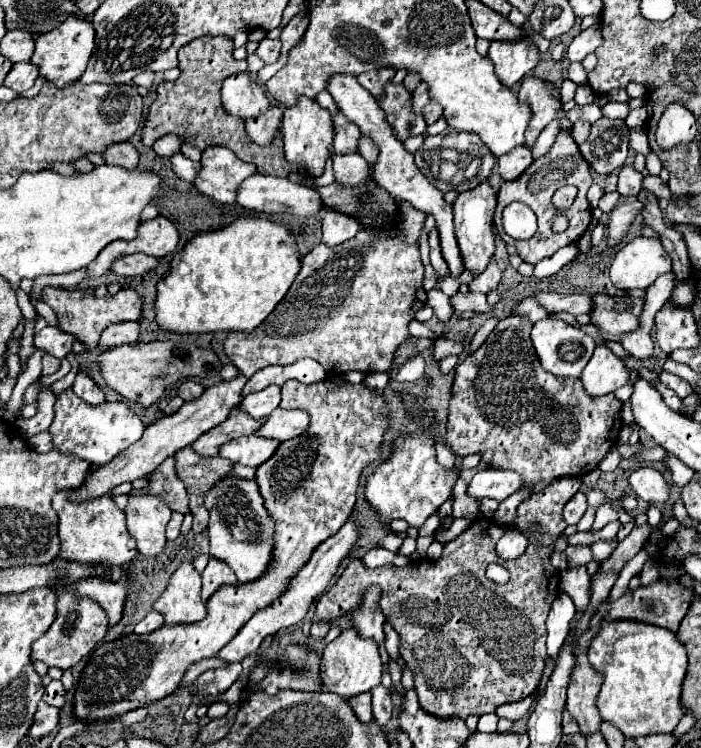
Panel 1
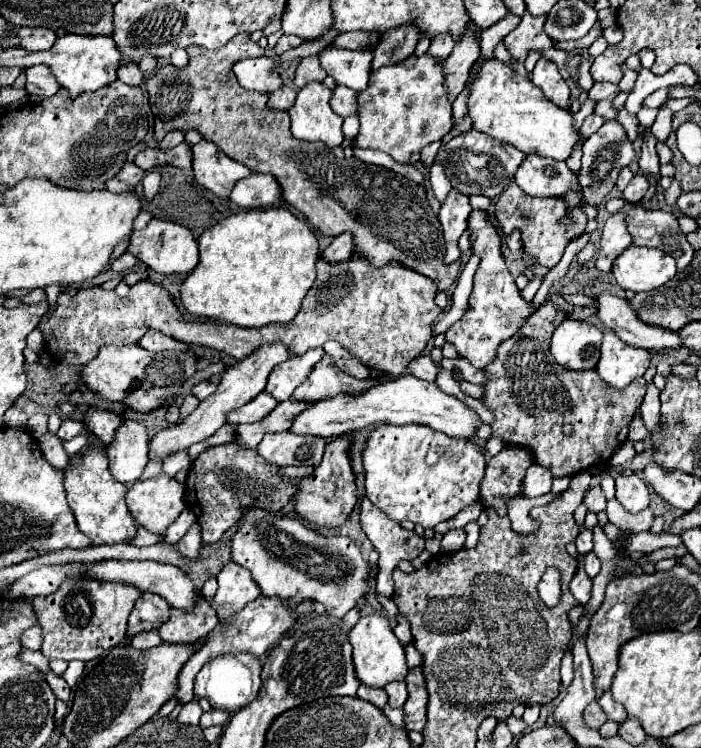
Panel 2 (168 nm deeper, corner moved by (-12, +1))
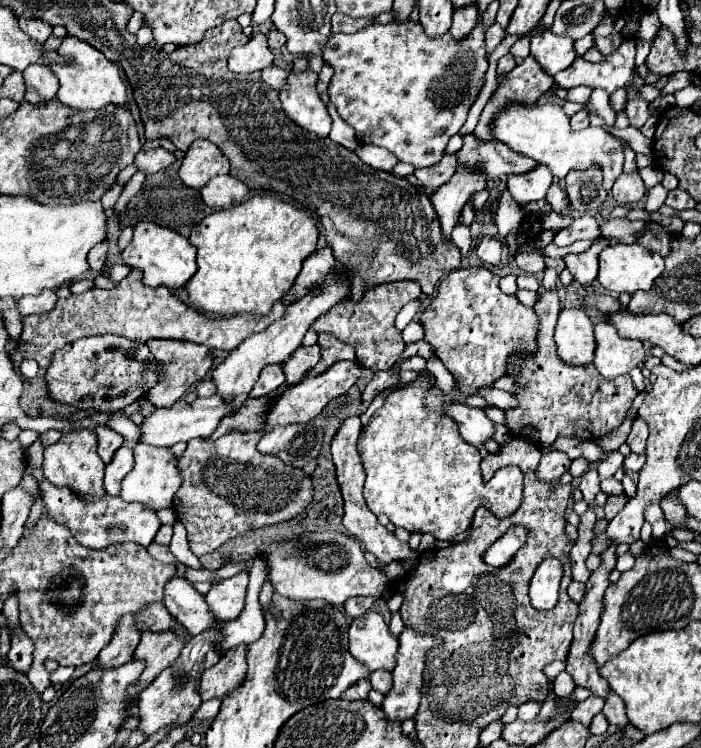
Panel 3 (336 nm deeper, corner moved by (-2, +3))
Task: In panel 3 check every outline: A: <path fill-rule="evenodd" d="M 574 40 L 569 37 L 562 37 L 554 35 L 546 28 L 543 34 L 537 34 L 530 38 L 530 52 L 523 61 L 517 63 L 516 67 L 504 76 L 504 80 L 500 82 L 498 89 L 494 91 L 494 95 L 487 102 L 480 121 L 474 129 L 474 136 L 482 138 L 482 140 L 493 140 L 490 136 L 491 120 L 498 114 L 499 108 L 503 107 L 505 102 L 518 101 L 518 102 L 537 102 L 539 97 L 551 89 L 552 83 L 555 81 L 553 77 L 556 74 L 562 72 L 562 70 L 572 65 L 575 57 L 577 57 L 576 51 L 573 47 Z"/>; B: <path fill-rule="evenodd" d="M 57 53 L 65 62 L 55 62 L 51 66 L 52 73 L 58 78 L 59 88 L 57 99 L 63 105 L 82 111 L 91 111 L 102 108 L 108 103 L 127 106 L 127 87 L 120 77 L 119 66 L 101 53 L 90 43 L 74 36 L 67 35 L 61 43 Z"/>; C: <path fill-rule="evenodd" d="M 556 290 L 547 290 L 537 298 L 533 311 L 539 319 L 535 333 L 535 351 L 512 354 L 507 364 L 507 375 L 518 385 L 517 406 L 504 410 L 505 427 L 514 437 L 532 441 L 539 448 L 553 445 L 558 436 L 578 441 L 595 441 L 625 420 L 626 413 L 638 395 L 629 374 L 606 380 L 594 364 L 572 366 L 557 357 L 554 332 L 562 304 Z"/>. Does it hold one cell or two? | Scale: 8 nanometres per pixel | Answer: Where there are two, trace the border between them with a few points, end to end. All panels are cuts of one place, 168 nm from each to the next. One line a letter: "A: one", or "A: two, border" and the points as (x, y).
A: two, border (531, 53), (531, 56), (538, 65), (552, 78)
B: one
C: one

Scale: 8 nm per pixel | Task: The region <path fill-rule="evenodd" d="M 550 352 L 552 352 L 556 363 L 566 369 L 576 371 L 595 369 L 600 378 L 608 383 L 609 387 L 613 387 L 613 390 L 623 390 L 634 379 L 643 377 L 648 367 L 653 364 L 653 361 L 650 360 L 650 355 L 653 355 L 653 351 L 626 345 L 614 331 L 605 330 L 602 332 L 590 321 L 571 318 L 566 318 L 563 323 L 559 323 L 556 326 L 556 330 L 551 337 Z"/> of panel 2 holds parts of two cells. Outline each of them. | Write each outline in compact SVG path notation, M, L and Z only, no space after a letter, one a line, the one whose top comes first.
M566 318L556 326L550 352L560 366L576 371L595 369L600 359L603 332L594 323Z
M611 330L603 332L600 354L600 359L598 360L598 364L596 364L595 370L600 375L600 378L608 383L609 387L613 387L613 390L623 390L634 379L643 377L648 367L653 364L653 361L650 360L650 355L653 355L653 351L626 345Z

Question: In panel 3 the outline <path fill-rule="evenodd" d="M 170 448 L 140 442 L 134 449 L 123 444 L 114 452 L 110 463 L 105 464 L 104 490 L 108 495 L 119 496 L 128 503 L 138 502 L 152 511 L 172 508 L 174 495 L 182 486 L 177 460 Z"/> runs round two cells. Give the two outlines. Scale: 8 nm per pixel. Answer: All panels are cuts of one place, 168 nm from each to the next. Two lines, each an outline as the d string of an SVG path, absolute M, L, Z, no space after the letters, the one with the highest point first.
M140 442L133 449L135 464L127 477L122 479L119 497L128 503L138 502L152 511L172 508L174 495L182 486L177 460L170 448L157 447Z
M123 444L114 452L110 463L105 464L104 490L108 495L119 496L122 479L132 471L135 457L132 448Z

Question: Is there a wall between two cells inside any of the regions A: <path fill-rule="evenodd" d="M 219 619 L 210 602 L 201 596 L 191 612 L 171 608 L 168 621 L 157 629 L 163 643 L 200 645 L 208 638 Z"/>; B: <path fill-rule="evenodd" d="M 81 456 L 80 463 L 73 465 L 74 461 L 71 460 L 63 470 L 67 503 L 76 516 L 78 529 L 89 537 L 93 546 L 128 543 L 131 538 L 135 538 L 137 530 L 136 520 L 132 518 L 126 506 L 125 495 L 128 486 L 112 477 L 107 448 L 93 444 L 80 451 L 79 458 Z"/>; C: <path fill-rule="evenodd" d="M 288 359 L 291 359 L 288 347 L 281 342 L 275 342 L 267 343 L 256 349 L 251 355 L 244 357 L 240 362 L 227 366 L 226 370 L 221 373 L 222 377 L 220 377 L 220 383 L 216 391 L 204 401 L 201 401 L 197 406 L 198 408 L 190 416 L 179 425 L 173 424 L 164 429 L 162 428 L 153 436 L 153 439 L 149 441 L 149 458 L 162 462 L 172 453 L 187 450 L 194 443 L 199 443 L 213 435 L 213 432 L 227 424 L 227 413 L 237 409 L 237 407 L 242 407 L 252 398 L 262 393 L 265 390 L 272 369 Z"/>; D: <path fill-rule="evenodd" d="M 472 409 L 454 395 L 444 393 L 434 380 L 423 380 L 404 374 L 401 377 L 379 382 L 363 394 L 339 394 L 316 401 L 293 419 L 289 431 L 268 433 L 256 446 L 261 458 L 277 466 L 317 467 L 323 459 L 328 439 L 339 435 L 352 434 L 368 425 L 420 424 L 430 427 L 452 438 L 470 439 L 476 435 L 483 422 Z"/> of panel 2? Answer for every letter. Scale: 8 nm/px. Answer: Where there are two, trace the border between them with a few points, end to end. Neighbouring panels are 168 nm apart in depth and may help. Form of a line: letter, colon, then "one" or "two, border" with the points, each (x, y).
A: one
B: one
C: one
D: two, border (289, 431), (298, 434), (315, 434), (327, 439)

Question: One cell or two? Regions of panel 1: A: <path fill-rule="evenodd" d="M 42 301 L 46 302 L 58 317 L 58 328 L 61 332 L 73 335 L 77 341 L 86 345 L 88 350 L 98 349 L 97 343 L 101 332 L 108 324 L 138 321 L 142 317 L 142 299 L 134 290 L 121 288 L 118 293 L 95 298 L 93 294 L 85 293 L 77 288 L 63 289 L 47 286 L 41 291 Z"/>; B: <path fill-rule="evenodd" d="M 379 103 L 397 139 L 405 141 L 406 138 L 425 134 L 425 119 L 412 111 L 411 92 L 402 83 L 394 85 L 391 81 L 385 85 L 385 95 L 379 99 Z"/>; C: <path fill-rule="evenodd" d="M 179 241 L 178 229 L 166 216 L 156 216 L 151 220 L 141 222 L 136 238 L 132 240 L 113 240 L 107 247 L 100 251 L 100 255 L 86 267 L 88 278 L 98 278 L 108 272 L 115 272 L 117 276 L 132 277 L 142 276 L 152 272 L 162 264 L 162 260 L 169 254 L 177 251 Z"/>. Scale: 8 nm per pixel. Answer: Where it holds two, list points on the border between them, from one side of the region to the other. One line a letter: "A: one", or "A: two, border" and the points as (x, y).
A: one
B: one
C: two, border (162, 259), (142, 252), (131, 253), (120, 256), (111, 265), (111, 270)

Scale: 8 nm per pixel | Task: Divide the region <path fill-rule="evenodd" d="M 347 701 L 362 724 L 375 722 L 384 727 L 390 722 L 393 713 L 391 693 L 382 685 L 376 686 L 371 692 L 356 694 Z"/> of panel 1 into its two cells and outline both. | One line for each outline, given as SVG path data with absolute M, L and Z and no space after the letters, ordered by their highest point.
M382 685L371 690L373 721L380 727L386 726L392 717L393 705L391 693Z
M371 692L356 694L352 698L347 699L350 708L355 712L356 718L362 724L373 723L373 713L371 705Z

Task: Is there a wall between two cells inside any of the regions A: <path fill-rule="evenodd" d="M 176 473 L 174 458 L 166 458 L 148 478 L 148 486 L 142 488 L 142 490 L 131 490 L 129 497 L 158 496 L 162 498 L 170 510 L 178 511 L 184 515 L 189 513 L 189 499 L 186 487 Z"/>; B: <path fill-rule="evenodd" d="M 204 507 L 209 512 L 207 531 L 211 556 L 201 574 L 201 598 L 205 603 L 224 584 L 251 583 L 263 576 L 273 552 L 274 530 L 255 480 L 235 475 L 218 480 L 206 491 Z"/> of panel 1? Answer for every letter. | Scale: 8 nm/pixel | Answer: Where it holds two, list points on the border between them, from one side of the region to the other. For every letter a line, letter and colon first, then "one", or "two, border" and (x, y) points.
A: one
B: two, border (211, 557), (221, 559), (234, 572), (238, 581)

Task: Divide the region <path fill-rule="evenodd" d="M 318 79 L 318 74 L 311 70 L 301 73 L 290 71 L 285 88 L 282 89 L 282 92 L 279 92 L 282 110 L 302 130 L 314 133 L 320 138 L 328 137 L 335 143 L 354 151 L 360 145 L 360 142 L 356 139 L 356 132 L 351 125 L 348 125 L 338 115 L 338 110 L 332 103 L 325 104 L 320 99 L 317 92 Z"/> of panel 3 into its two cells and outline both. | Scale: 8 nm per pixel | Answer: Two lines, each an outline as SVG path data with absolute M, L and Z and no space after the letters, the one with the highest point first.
M311 70L301 73L290 71L279 98L282 110L291 121L302 130L325 138L332 128L332 118L317 92L318 79L318 74Z
M328 102L326 105L326 109L328 109L329 113L328 115L332 118L332 128L330 128L331 130L330 133L328 133L328 138L339 145L350 149L350 151L354 151L354 149L360 145L360 142L356 139L356 132L353 127L348 125L348 123L338 115L338 110L332 103Z

